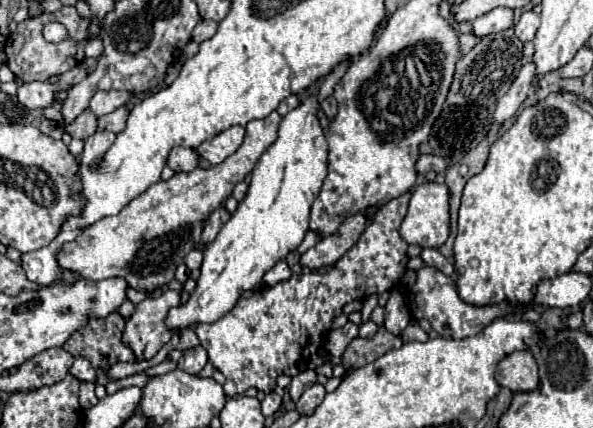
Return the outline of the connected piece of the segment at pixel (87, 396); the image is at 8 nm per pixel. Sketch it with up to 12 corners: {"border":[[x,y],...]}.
{"border":[[80,382],[80,404],[90,408],[98,402],[92,382]]}

